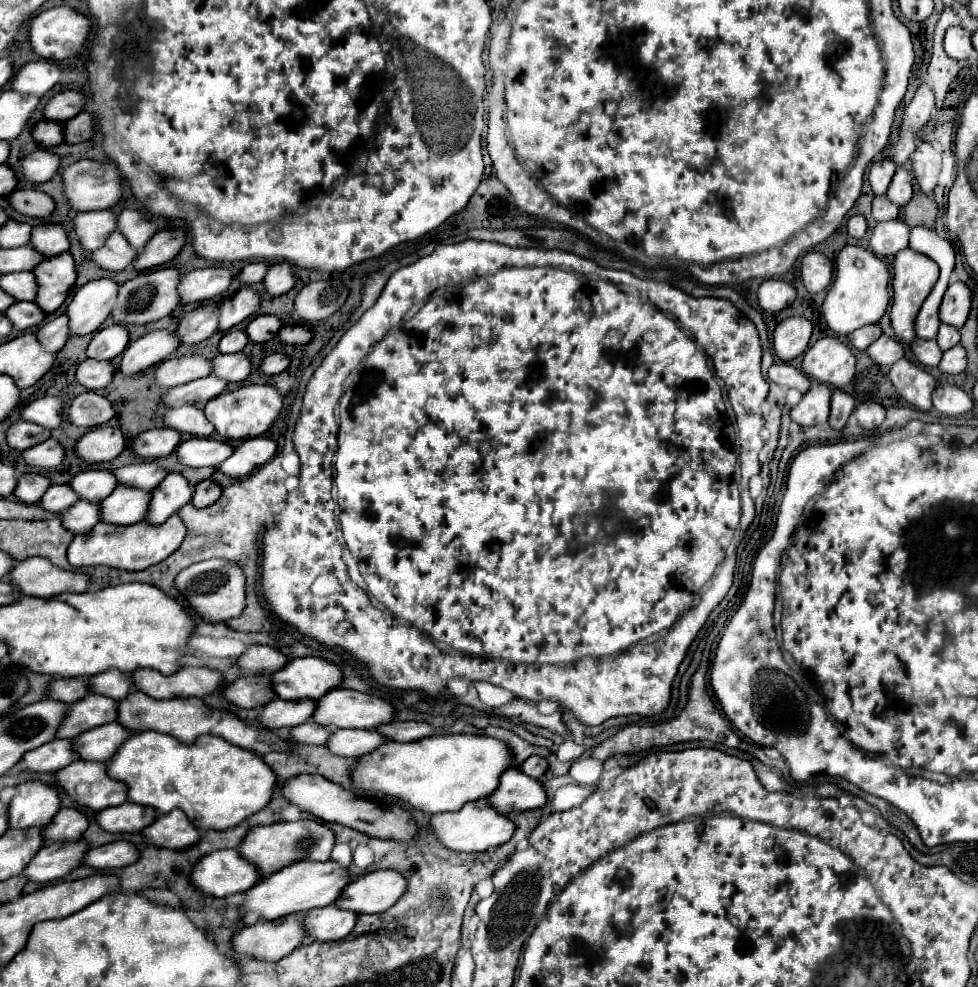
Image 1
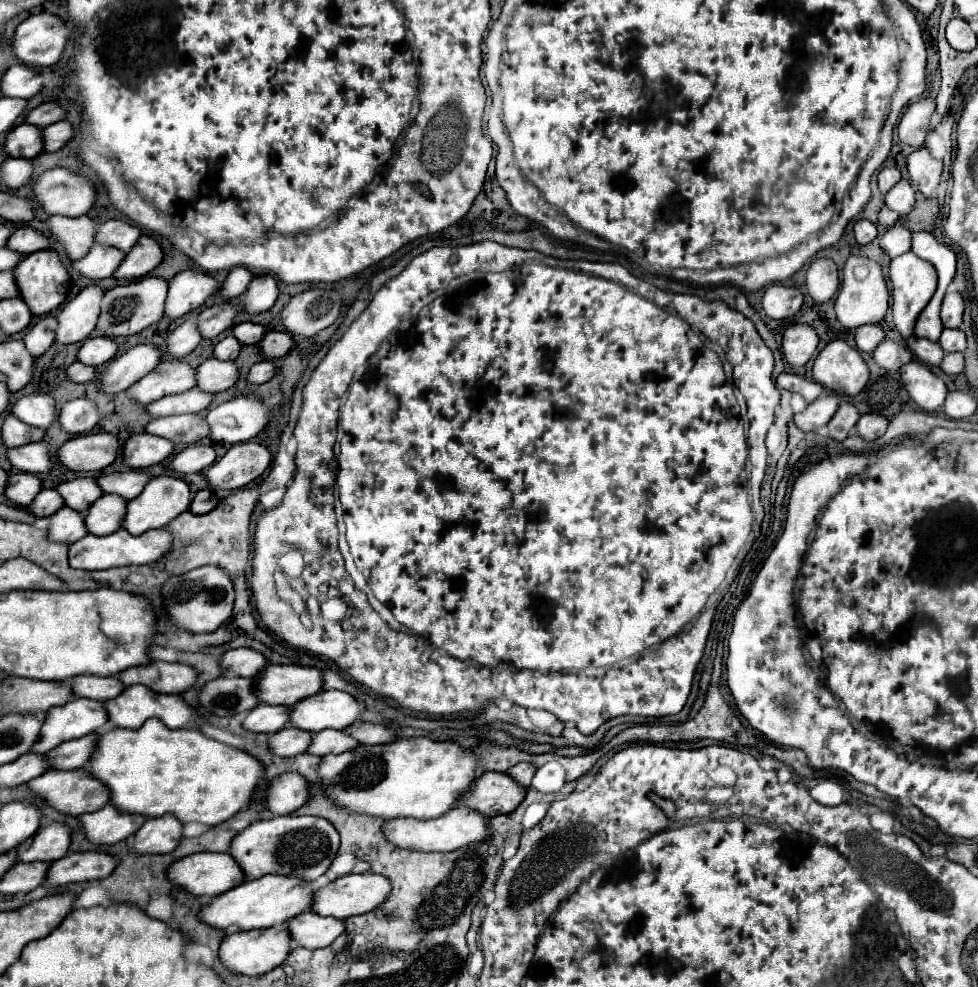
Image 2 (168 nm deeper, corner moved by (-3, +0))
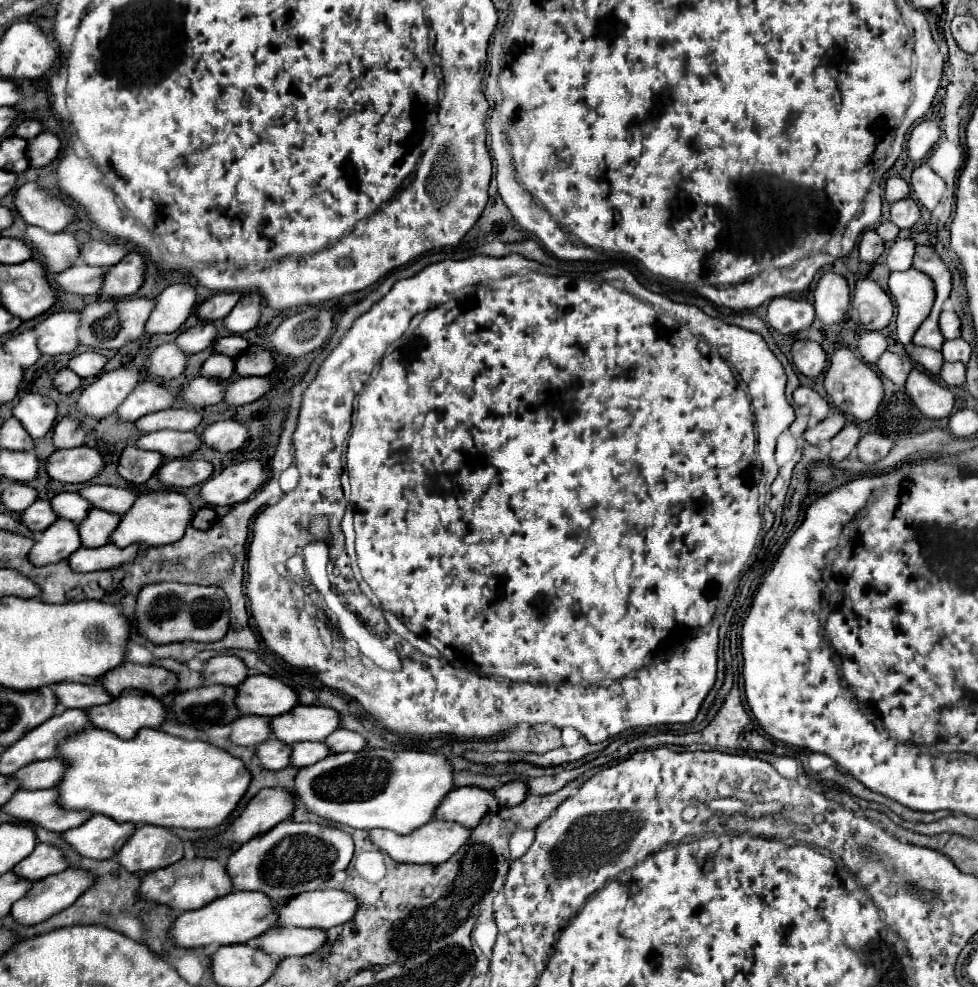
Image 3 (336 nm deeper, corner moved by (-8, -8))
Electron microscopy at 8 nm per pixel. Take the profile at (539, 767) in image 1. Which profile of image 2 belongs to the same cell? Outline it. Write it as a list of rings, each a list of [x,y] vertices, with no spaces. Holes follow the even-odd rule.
[[[521,762],[521,764],[515,764],[507,774],[509,774],[519,786],[529,788],[531,778],[533,778],[533,774],[535,774],[535,766],[533,766],[533,764],[527,764],[527,762]]]

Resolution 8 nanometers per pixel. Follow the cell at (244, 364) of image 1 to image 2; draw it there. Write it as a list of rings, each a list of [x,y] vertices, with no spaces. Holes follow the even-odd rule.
[[[207,358],[195,372],[197,378],[197,388],[203,392],[223,392],[227,388],[231,388],[237,380],[239,372],[235,362],[221,362],[215,358]]]

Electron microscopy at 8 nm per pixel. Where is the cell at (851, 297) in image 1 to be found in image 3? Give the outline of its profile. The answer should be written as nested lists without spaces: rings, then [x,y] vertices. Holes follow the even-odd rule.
[[[860,278],[854,284],[850,318],[864,330],[882,330],[892,320],[892,300],[872,278]]]

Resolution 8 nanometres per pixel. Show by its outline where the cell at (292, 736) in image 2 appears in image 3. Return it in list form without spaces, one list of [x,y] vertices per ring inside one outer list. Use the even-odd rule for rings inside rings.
[[[276,738],[258,744],[256,748],[256,756],[260,758],[260,766],[268,768],[268,770],[280,770],[290,766],[290,756],[292,756],[292,746],[284,744]]]

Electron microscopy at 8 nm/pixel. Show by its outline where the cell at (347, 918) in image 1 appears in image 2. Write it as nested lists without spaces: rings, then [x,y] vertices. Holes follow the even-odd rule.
[[[301,912],[287,924],[289,936],[303,948],[325,948],[339,934],[343,934],[343,922],[337,918],[315,916],[313,912]]]

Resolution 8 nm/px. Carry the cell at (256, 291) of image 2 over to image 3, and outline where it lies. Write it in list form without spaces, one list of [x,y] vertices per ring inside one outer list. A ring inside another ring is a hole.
[[[244,294],[240,298],[240,302],[234,306],[234,310],[224,318],[226,328],[232,334],[246,334],[248,330],[256,328],[260,322],[260,308],[262,308],[262,300],[260,296],[252,294]]]

